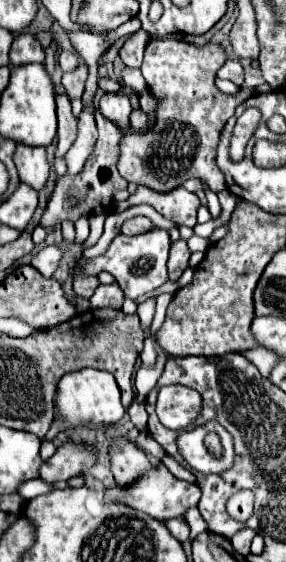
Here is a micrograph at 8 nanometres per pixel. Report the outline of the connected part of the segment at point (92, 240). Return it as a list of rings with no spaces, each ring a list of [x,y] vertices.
[[[92,216],[90,218],[90,236],[88,236],[88,240],[84,242],[84,248],[88,248],[88,246],[94,246],[96,242],[98,242],[98,238],[102,236],[102,228],[104,228],[104,220],[106,220],[106,216]]]

